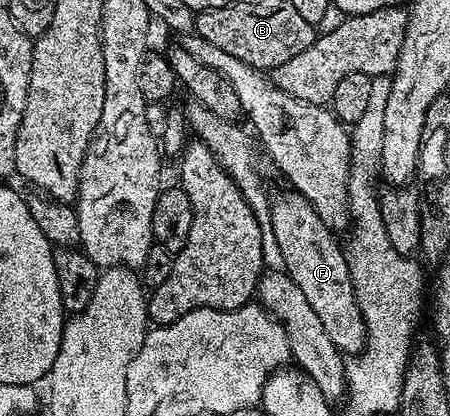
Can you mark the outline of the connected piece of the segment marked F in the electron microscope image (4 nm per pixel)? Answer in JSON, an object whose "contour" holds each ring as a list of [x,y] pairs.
{"contour":[[[297,193],[292,197],[271,200],[272,232],[282,253],[283,270],[287,271],[294,285],[302,289],[306,301],[314,308],[326,333],[330,333],[330,341],[334,341],[336,348],[342,353],[359,353],[364,350],[368,334],[356,304],[345,248],[341,240],[340,243],[336,240],[337,232],[323,223],[310,201]]]}

